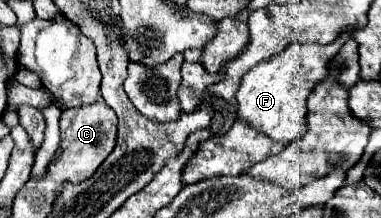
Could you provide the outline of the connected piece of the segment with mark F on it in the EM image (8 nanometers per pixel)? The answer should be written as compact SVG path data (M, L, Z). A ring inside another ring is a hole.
M341 36L333 44L291 44L281 54L273 56L267 62L257 64L251 68L235 94L237 100L237 118L255 128L257 132L263 132L273 142L289 144L297 140L307 126L307 96L311 94L311 88L319 84L319 80L327 78L327 64L339 52L341 44L349 36Z

